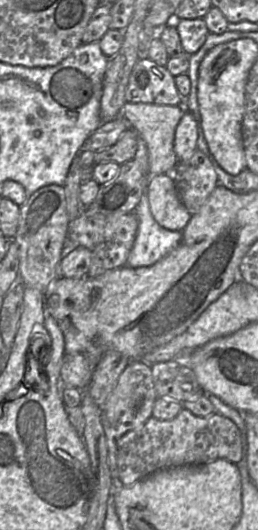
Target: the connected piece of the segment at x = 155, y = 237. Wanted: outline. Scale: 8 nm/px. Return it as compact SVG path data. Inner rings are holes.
M146 192L134 213L138 219L138 229L126 266L131 268L151 266L179 245L182 232L165 229L156 222L150 211Z

